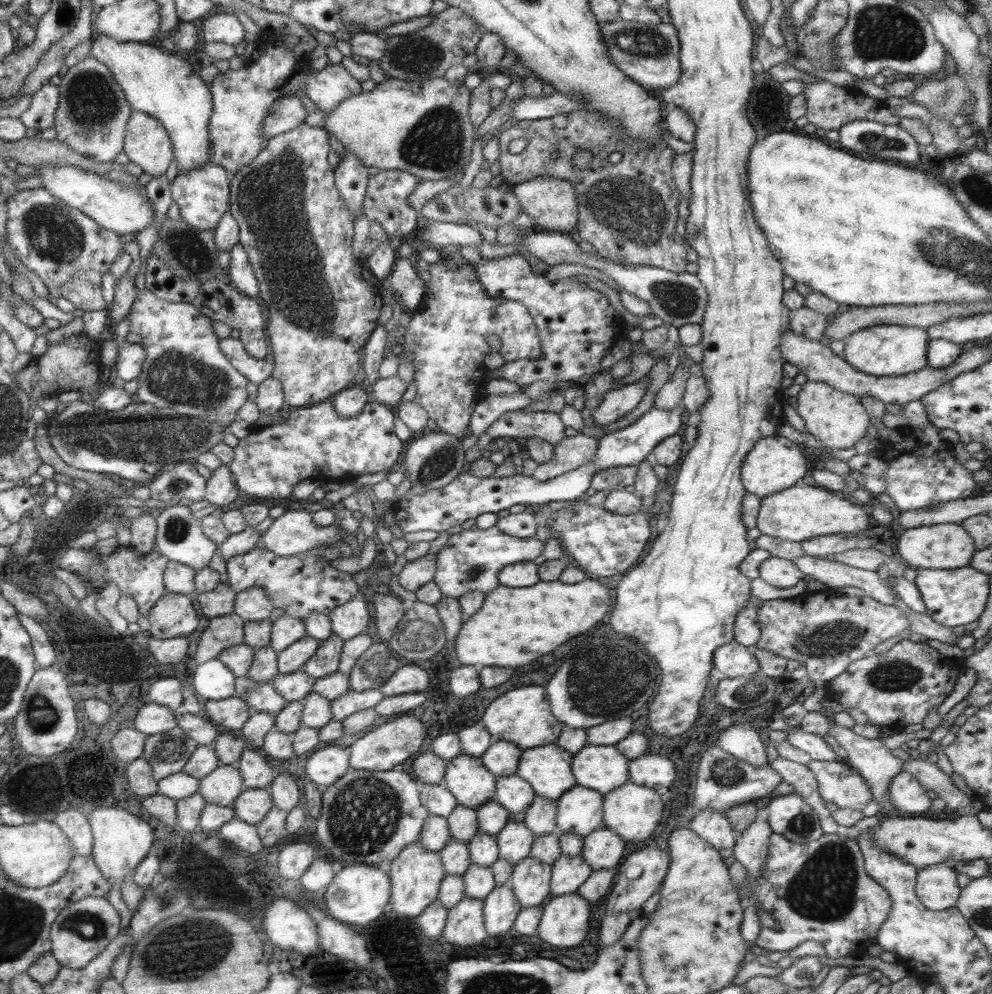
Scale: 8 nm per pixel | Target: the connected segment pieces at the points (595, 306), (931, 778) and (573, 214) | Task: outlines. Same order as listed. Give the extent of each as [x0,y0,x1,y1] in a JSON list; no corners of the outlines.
[[474,252,630,387],[902,758,971,815],[510,176,578,234]]

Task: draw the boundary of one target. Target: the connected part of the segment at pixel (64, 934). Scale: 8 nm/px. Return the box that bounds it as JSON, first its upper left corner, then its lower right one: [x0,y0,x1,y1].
[50,897,119,968]

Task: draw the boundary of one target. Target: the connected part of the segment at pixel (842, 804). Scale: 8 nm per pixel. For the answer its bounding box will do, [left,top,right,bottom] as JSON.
[806,760,871,810]

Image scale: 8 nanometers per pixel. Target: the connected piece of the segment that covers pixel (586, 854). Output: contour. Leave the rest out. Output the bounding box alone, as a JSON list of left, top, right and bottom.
[581,825,626,870]

